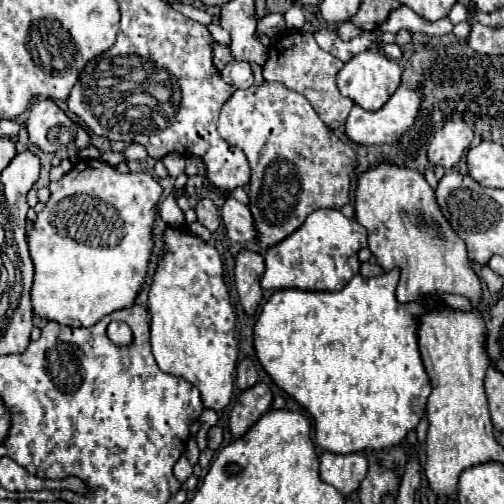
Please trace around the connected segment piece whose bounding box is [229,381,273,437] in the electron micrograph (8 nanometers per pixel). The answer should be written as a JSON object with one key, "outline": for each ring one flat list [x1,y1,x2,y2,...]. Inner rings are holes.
{"outline":[[263,381,245,389,237,397,237,403,233,405,233,411,231,411,229,427,233,437,241,437,263,413,267,413,271,409,271,401,273,401,271,389]]}

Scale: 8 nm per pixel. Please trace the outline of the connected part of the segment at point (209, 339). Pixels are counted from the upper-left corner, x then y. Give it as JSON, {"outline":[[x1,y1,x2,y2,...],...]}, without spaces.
{"outline":[[175,227,165,231,165,247,169,253,157,267,147,303,153,357,161,371,183,377,195,385,205,409,221,411,229,405,233,395,233,375,239,351,233,331,235,315,223,281,221,257,209,243]]}

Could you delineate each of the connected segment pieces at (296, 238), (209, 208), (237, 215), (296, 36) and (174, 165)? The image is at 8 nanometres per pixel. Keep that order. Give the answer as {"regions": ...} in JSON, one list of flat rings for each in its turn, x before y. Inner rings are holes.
{"regions":[[[317,209,305,223,285,241,265,251,265,273,261,287,277,289,305,289,305,291,337,291,343,289,353,275,359,273,359,249,367,247,367,231,355,219,347,219,335,209]],[[201,199,197,203,195,211,197,211,197,221,201,225,205,225,211,233,219,227,219,221,221,221,219,219,219,211,217,211,217,207,215,207,215,203,211,199]],[[227,197,223,207,221,207,221,217,227,227,227,235,231,241,243,243,243,245,253,245,255,243,255,229,253,229,253,217,247,205,239,203,233,197]],[[297,31,297,33,283,35,281,39,277,39,277,43,273,47,269,47,269,61,263,67,263,77,265,77,265,81,281,83,291,91,301,93,311,103,311,107,315,109,319,119,329,129,337,129,345,123,345,119,353,107,353,101,343,97,335,83,335,75,341,67,343,67,343,63,337,57,325,53,315,43,313,33]],[[177,153,167,155,167,157,163,159,163,165,167,167,167,171,169,171,171,177,179,177,179,175,185,171,185,159,183,159,181,155,177,155]]]}

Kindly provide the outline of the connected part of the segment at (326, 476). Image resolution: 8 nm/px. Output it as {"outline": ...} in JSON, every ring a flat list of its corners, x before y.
{"outline":[[323,453,321,455,321,479,333,485,343,495,351,495,359,489,361,481,369,471,369,461,361,453,337,455,337,453]]}

